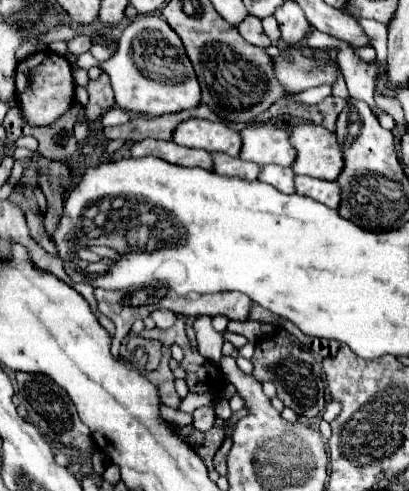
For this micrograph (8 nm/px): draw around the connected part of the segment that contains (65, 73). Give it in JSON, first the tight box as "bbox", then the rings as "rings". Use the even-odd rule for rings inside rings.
{"bbox":[16,52,74,126],"rings":[[[36,52],[16,66],[16,98],[24,118],[32,126],[48,126],[60,118],[74,100],[72,68],[64,56],[54,52]]]}

